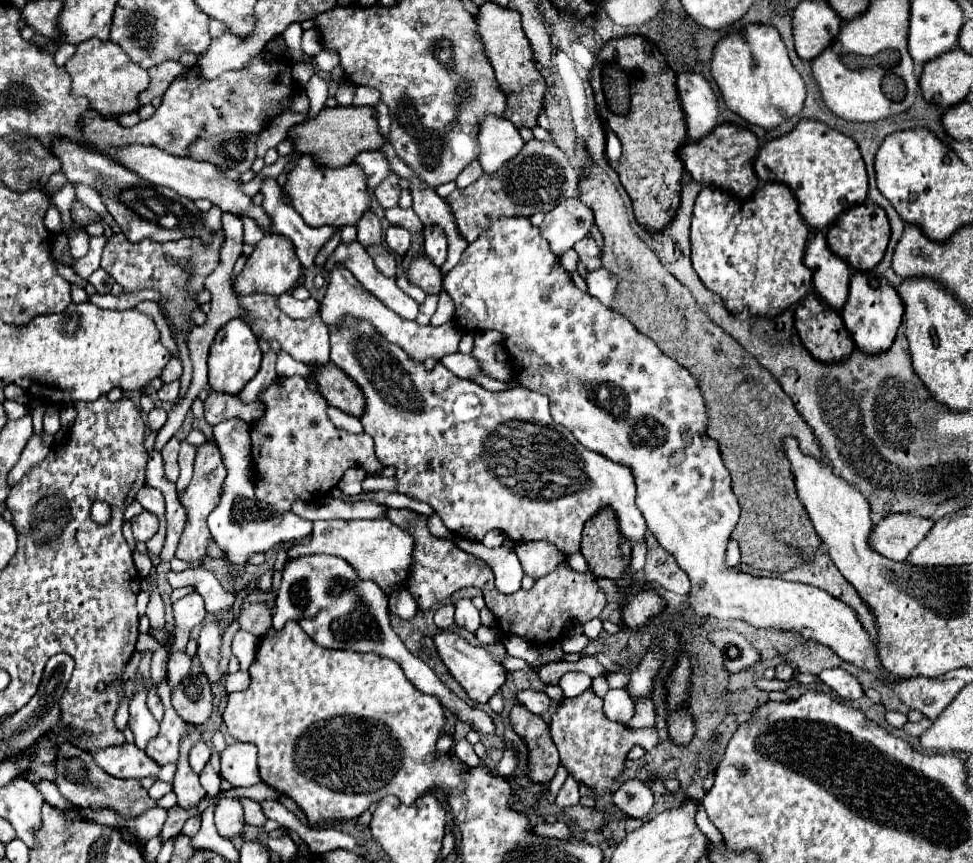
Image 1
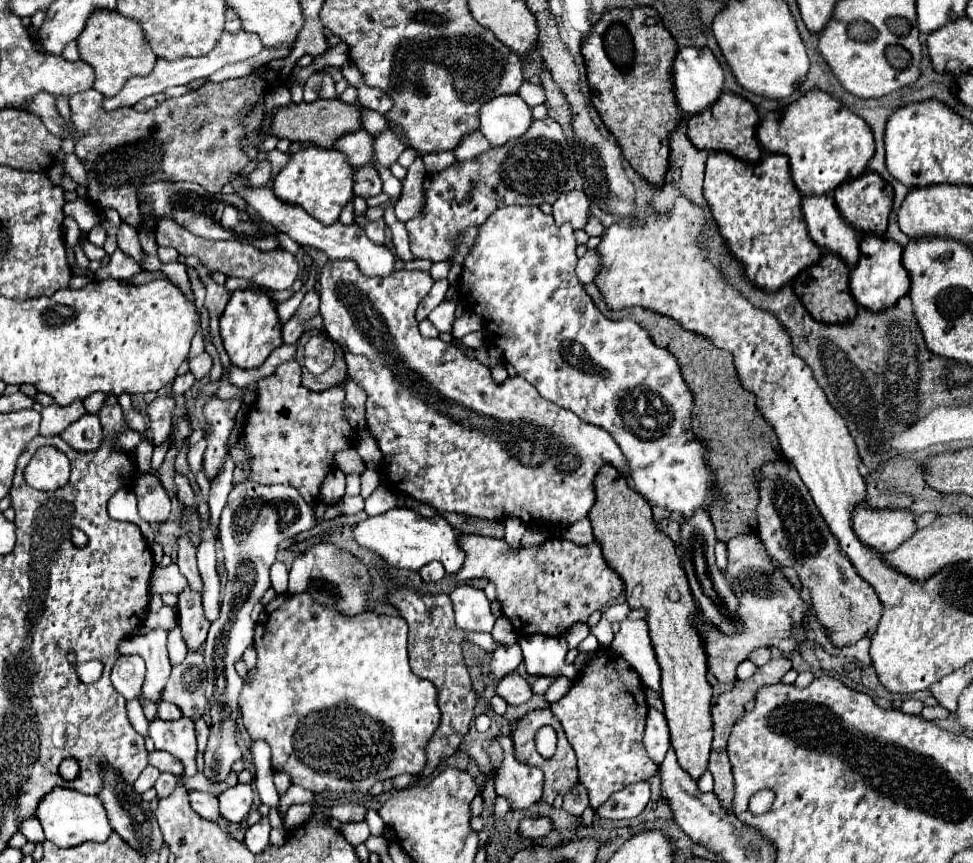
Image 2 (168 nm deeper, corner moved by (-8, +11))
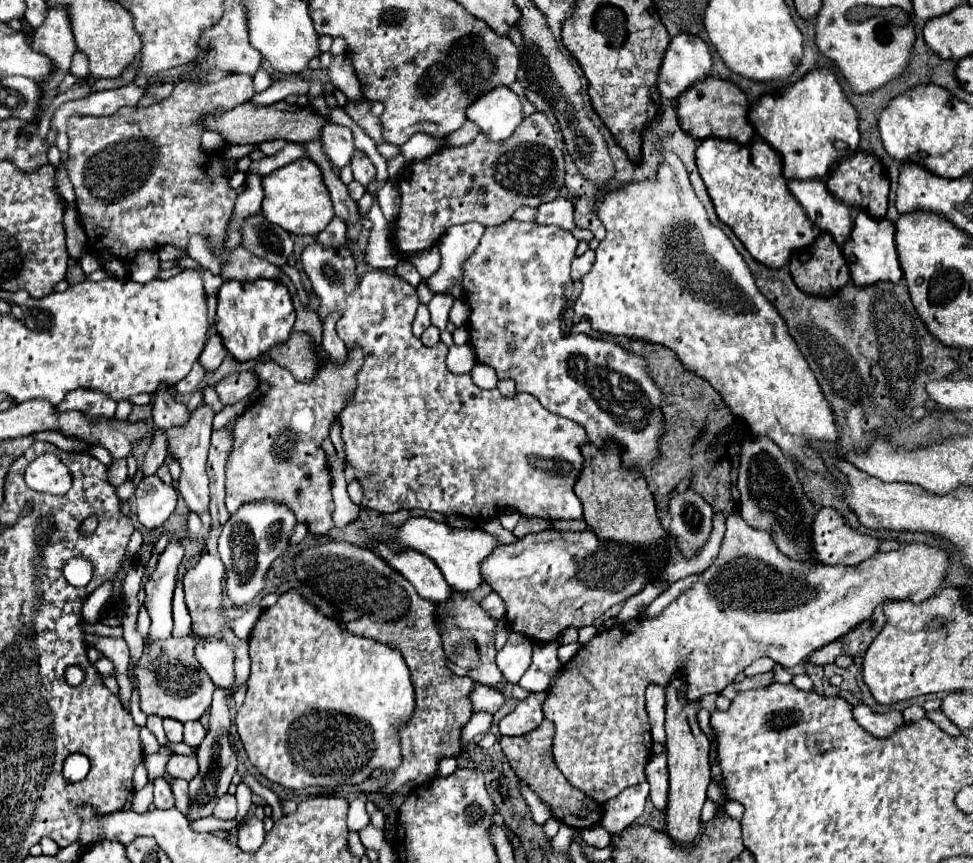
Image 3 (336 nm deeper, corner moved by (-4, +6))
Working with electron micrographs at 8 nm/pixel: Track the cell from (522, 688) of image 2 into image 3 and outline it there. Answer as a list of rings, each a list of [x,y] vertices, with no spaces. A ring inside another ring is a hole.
[[[477,683],[473,693],[471,693],[471,701],[473,701],[473,711],[497,713],[505,703],[505,695],[493,687]]]

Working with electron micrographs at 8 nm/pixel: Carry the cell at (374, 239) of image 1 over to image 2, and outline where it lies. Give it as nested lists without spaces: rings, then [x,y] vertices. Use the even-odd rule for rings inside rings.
[[[369,166],[369,168],[353,168],[353,192],[355,196],[371,198],[381,194],[381,178],[379,172]]]

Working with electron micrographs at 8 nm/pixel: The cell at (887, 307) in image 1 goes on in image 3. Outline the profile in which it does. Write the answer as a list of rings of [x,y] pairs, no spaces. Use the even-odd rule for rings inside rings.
[[[859,213],[853,223],[853,231],[849,241],[843,245],[843,255],[851,271],[851,281],[857,287],[875,285],[879,281],[899,283],[903,277],[903,271],[899,267],[897,251],[895,251],[895,225],[885,221],[873,221],[873,217],[865,217],[865,213]]]

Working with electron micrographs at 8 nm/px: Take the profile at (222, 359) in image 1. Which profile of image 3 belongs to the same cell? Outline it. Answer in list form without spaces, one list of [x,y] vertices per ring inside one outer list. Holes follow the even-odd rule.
[[[225,281],[217,295],[217,317],[215,329],[225,343],[225,349],[239,363],[255,361],[261,355],[269,353],[273,347],[283,345],[289,339],[293,329],[295,311],[289,297],[289,291],[279,281],[253,281],[249,285],[241,285],[237,281]]]

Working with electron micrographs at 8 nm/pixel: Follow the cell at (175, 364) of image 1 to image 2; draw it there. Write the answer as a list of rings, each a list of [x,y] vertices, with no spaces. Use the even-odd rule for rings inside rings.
[[[203,352],[201,356],[197,356],[197,358],[189,360],[189,370],[193,372],[193,376],[195,376],[197,380],[201,380],[201,378],[205,378],[205,376],[209,374],[209,370],[211,370],[211,364],[213,364],[211,356],[209,356],[207,352]]]

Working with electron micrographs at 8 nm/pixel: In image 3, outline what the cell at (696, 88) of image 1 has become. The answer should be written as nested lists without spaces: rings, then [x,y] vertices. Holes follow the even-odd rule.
[[[677,35],[671,39],[659,69],[657,87],[661,95],[675,103],[689,87],[711,75],[713,59],[709,47],[693,35]]]

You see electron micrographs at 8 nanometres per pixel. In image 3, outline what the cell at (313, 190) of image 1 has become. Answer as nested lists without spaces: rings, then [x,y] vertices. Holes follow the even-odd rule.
[[[301,157],[277,171],[265,175],[263,189],[265,189],[265,199],[263,199],[261,213],[265,215],[267,221],[281,225],[289,233],[297,233],[297,235],[319,233],[335,217],[329,189],[323,183],[321,167],[315,161],[311,161],[309,157]]]

